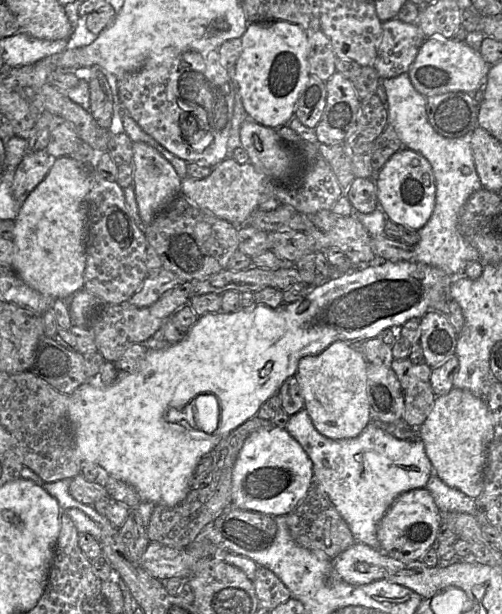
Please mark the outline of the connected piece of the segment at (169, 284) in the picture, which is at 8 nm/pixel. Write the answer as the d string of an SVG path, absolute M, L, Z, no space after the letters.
M161 270L156 276L147 276L137 292L125 303L144 308L155 303L166 291L184 283L175 274Z

